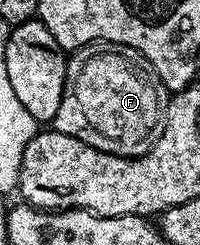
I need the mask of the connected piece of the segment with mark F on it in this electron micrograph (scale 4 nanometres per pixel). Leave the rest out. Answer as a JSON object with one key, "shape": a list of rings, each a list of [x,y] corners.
{"shape":[[[97,42],[77,48],[67,57],[67,61],[68,69],[66,70],[62,102],[58,106],[58,114],[50,121],[51,127],[62,134],[70,134],[70,138],[78,138],[78,142],[86,142],[86,146],[94,146],[97,150],[106,154],[114,154],[115,156],[145,156],[158,142],[158,138],[164,129],[164,116],[168,113],[169,97],[166,95],[164,83],[158,78],[154,66],[150,66],[150,62],[138,50],[128,48],[125,44],[109,44],[107,42]]]}

